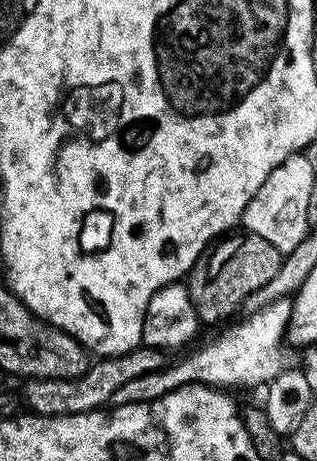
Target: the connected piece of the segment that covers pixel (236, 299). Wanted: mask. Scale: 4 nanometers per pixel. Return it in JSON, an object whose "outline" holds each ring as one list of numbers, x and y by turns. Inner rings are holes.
{"outline":[[266,238,238,240,234,242,234,248,236,250,232,262,220,264,220,274,216,276,216,280,214,280,214,266,206,268,202,264,194,265,186,277,188,297,194,306,196,317,205,325,216,324,219,320,228,320,236,311,239,313,244,307,246,298,250,298,254,290,266,286,266,282,270,282,270,278,274,278,274,274,278,274,280,269,282,254,274,250,274,246,266,242],[206,274,212,276,208,278]]}

